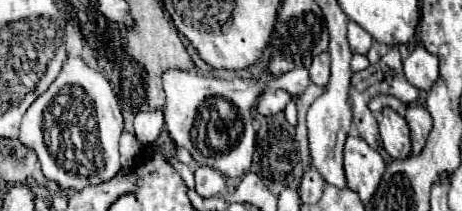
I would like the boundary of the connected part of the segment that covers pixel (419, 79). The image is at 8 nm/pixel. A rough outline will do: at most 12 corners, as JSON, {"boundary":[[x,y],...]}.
{"boundary":[[423,46],[403,62],[407,80],[429,92],[439,62]]}

